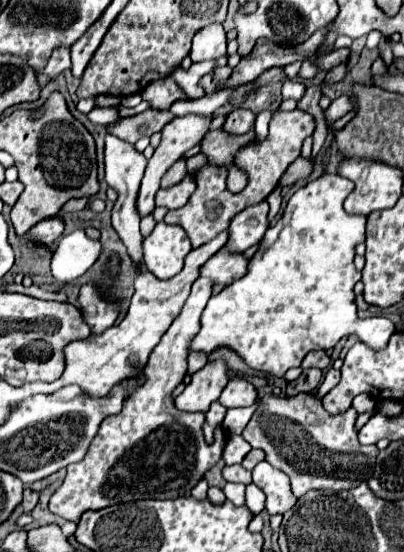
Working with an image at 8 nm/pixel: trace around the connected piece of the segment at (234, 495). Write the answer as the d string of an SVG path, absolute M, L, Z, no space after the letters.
M227 483L223 493L233 505L245 505L245 489L246 486L241 483Z

